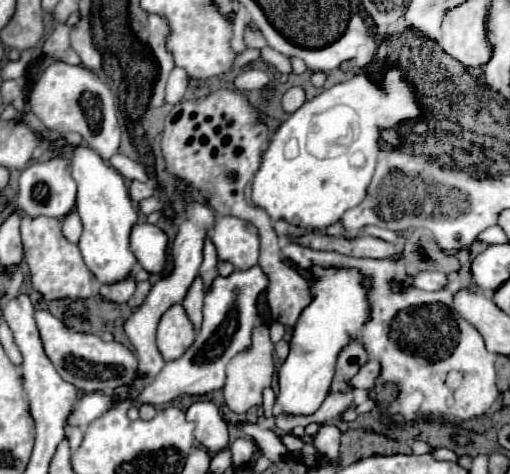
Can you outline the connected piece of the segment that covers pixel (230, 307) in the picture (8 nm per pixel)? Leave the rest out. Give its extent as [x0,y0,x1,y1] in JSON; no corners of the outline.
[133,266,267,406]

